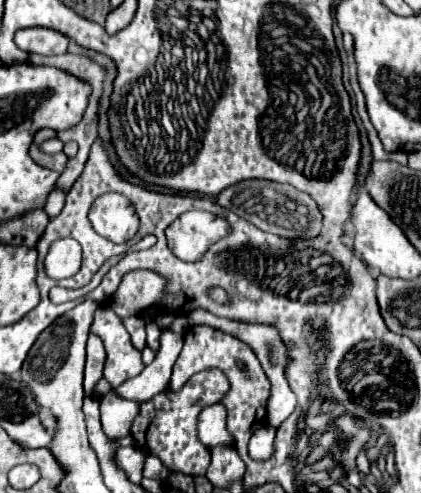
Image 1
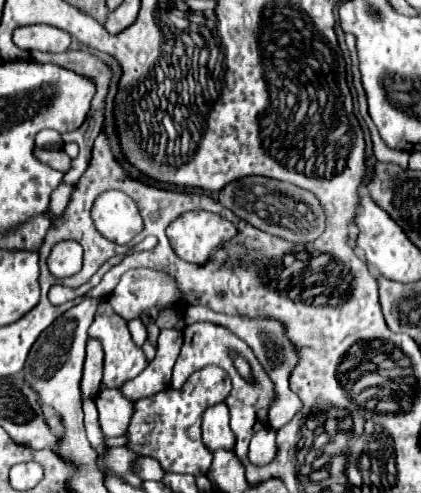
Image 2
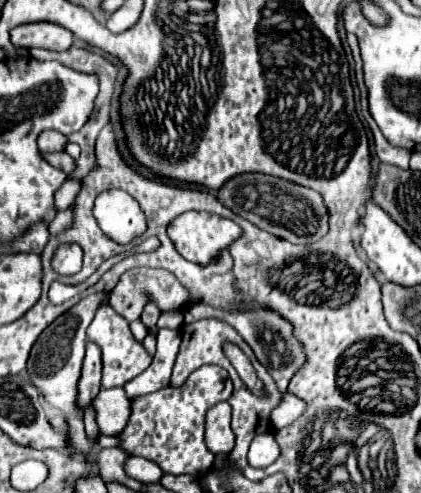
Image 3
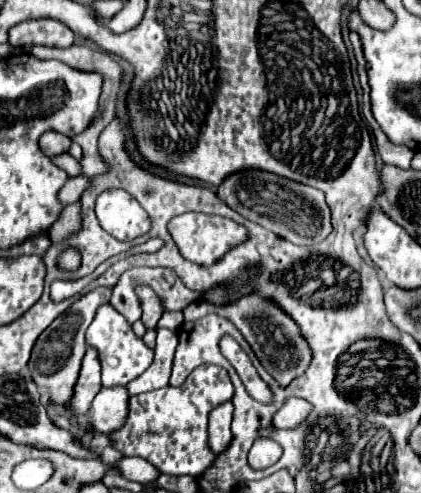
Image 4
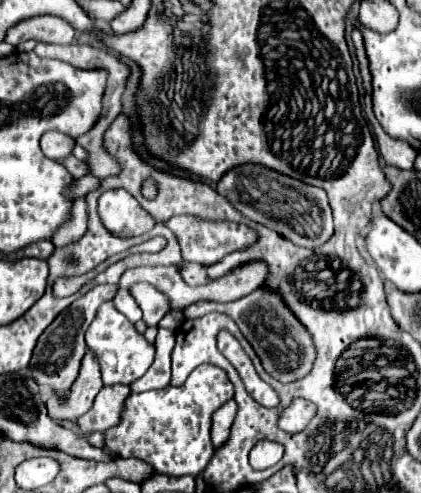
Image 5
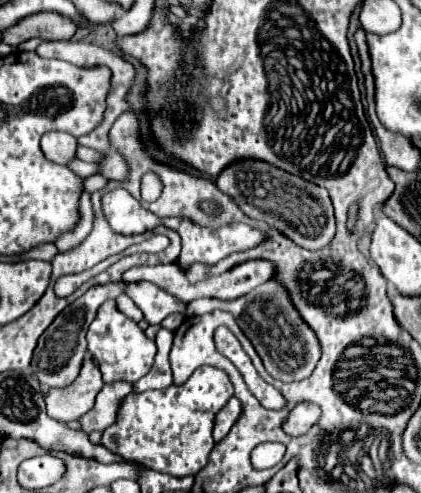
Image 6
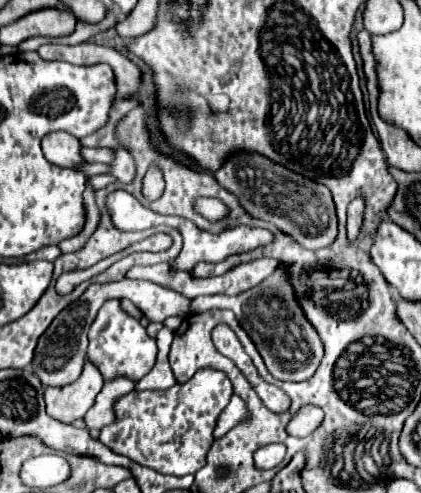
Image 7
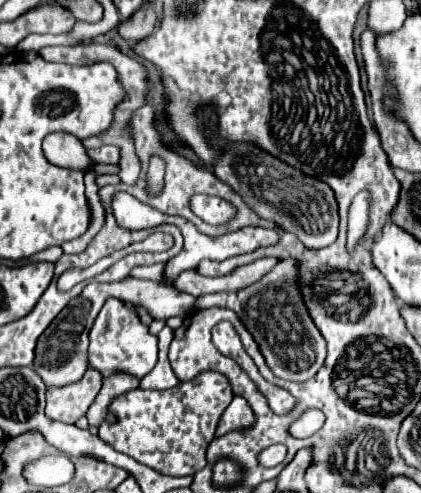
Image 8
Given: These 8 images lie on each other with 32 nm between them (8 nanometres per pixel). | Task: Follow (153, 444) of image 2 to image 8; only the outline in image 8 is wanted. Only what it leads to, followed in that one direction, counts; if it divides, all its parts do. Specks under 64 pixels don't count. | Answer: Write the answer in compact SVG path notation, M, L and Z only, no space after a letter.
M200 372L190 382L182 382L170 390L130 390L110 404L110 412L114 414L112 424L100 426L100 438L116 448L118 452L132 456L136 462L154 468L160 474L168 476L194 476L198 470L206 466L206 450L210 442L214 440L214 430L218 426L218 420L224 412L224 408L232 400L232 388L228 384L228 378L220 372Z

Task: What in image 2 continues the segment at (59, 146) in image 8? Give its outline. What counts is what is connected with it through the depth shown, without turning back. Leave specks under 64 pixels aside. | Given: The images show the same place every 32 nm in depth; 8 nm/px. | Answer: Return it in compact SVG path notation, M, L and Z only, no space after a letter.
M42 130L42 132L36 136L36 146L38 146L38 148L44 148L44 146L48 146L48 144L58 144L58 142L62 142L62 138L60 138L60 134L58 134L56 130Z

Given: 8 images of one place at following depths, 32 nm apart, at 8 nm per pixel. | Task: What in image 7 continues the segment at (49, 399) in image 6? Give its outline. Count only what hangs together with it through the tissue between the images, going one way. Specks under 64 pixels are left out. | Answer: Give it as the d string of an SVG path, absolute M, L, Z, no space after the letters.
M86 362L80 378L64 388L48 388L46 390L46 413L60 422L71 424L76 418L82 418L88 408L92 408L96 394L102 390L104 380L100 372Z

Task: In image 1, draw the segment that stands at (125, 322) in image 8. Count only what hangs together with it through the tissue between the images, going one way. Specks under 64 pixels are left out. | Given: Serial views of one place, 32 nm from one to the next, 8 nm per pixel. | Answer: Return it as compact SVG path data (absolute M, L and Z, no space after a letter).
M102 304L94 314L94 324L90 332L98 334L106 348L106 366L104 366L104 378L112 384L112 388L118 388L124 380L134 378L142 372L142 354L136 350L130 342L130 334L122 326L120 318L112 312L110 304Z

